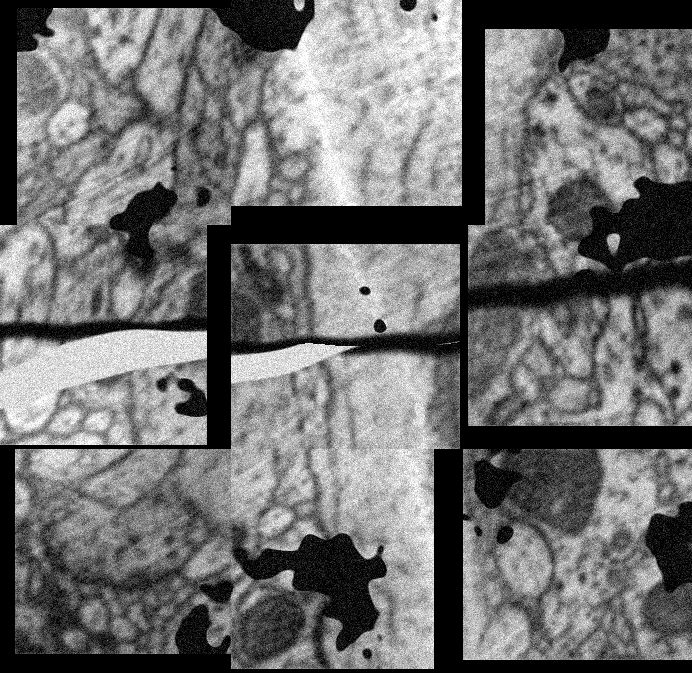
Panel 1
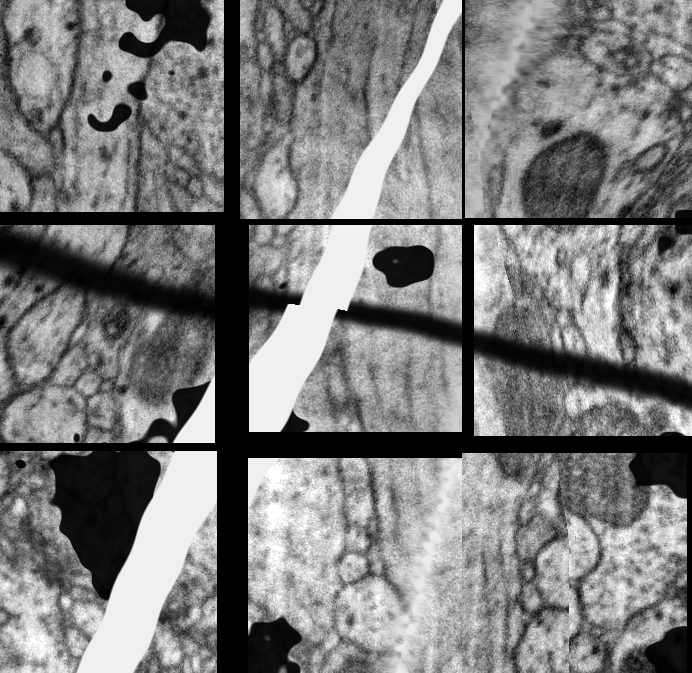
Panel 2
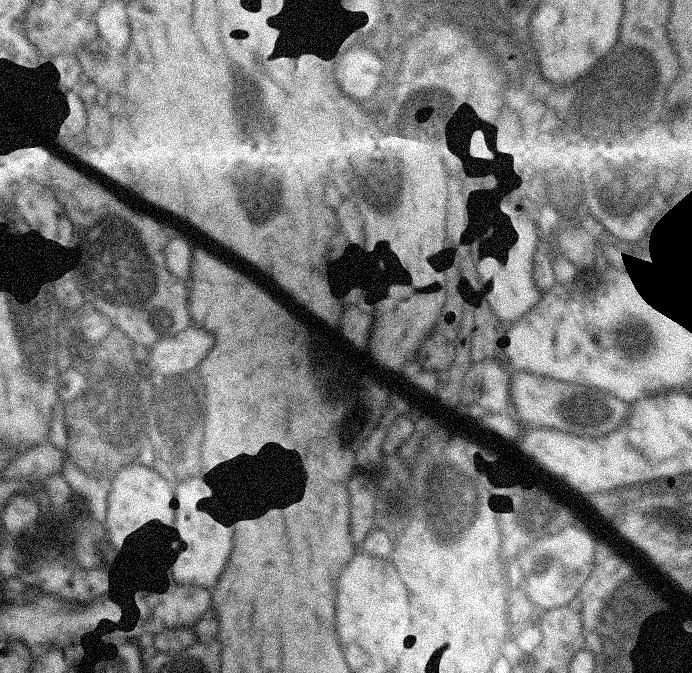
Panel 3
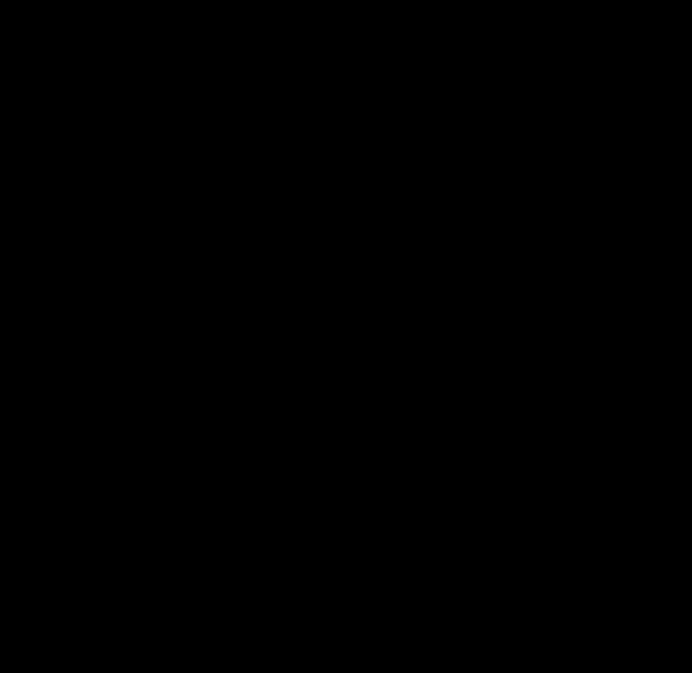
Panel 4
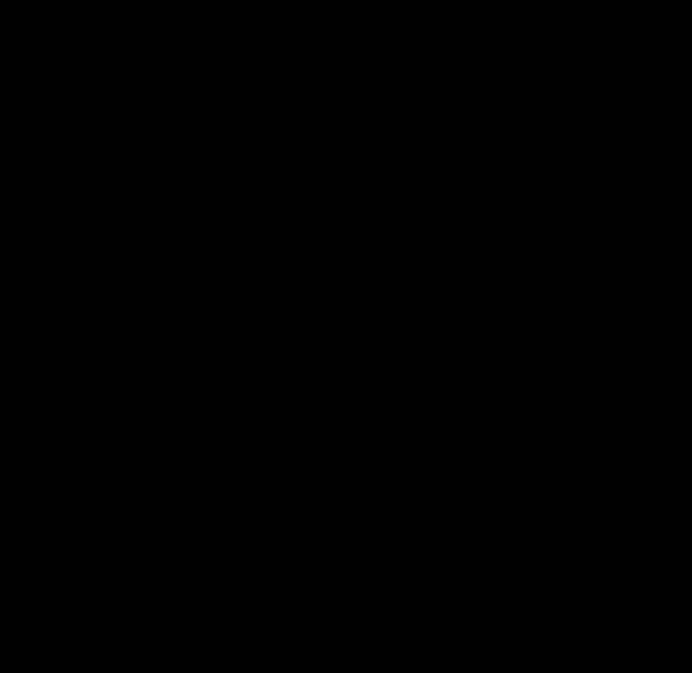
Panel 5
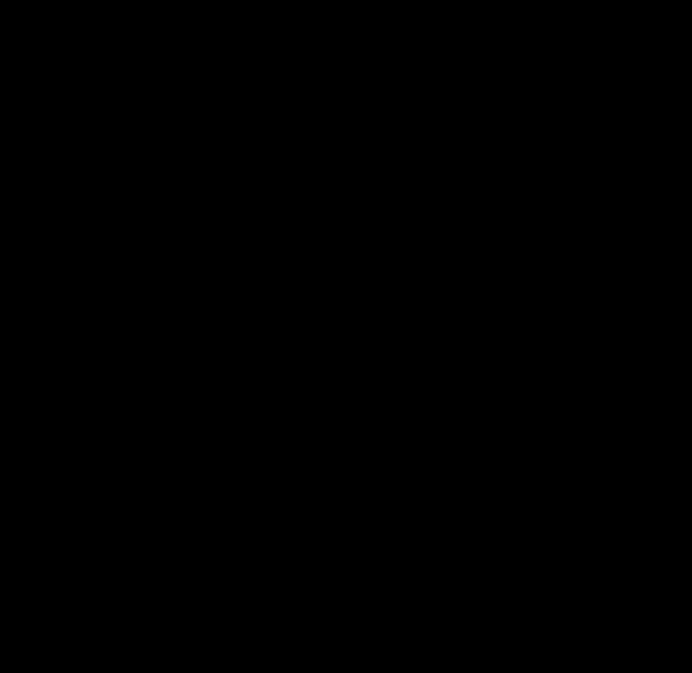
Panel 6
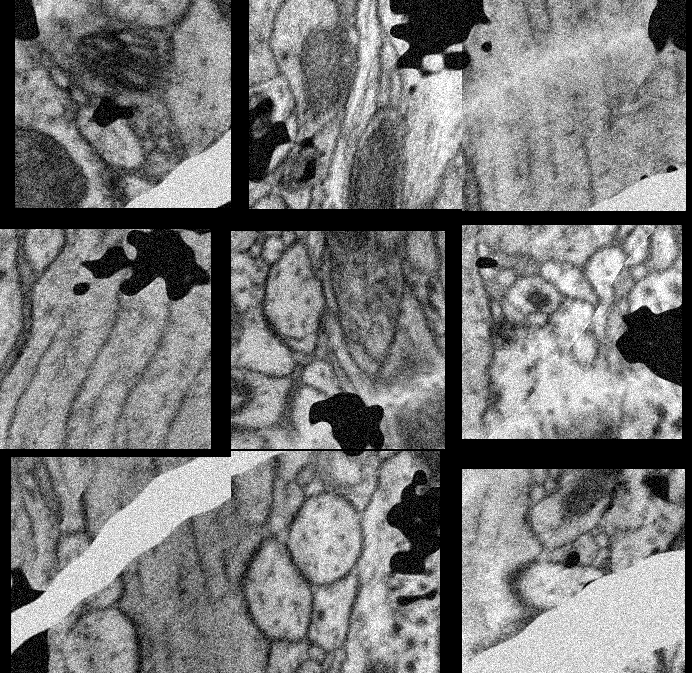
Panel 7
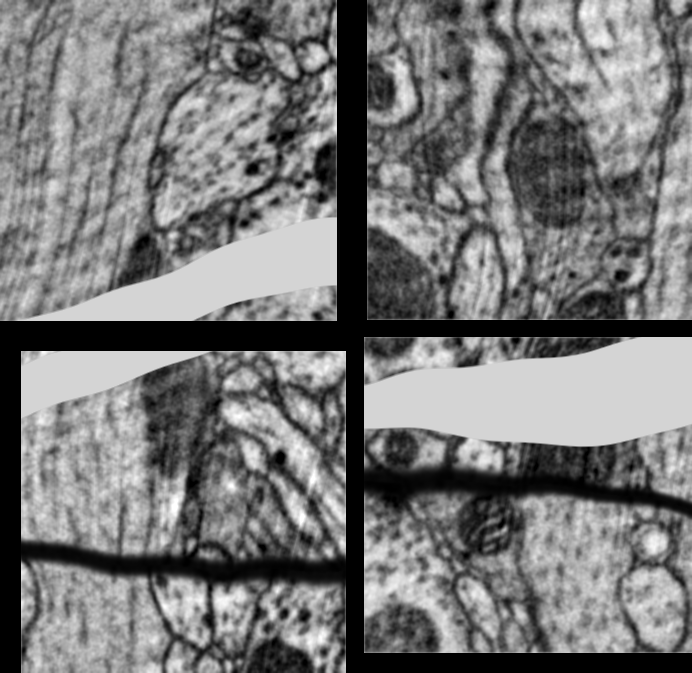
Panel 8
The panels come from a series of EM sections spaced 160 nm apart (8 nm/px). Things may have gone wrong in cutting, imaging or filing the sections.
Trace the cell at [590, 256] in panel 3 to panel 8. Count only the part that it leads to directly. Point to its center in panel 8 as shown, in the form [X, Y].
[401, 179]

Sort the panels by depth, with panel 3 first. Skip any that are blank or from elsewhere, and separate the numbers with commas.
3, 7, 8, 2, 1

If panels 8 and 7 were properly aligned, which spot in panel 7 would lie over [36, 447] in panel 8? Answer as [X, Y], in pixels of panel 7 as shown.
[553, 131]

